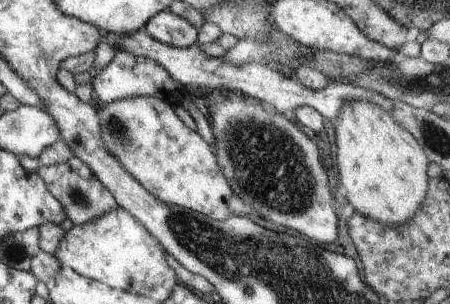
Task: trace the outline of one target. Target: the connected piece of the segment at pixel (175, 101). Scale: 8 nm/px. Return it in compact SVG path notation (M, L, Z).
M117 49L114 58L101 69L93 79L90 79L93 87L94 98L100 99L101 104L107 104L115 99L134 97L134 96L150 96L162 101L167 101L173 106L180 105L184 101L193 101L200 104L194 95L175 79L164 67L159 66L153 59L135 56L125 49Z

